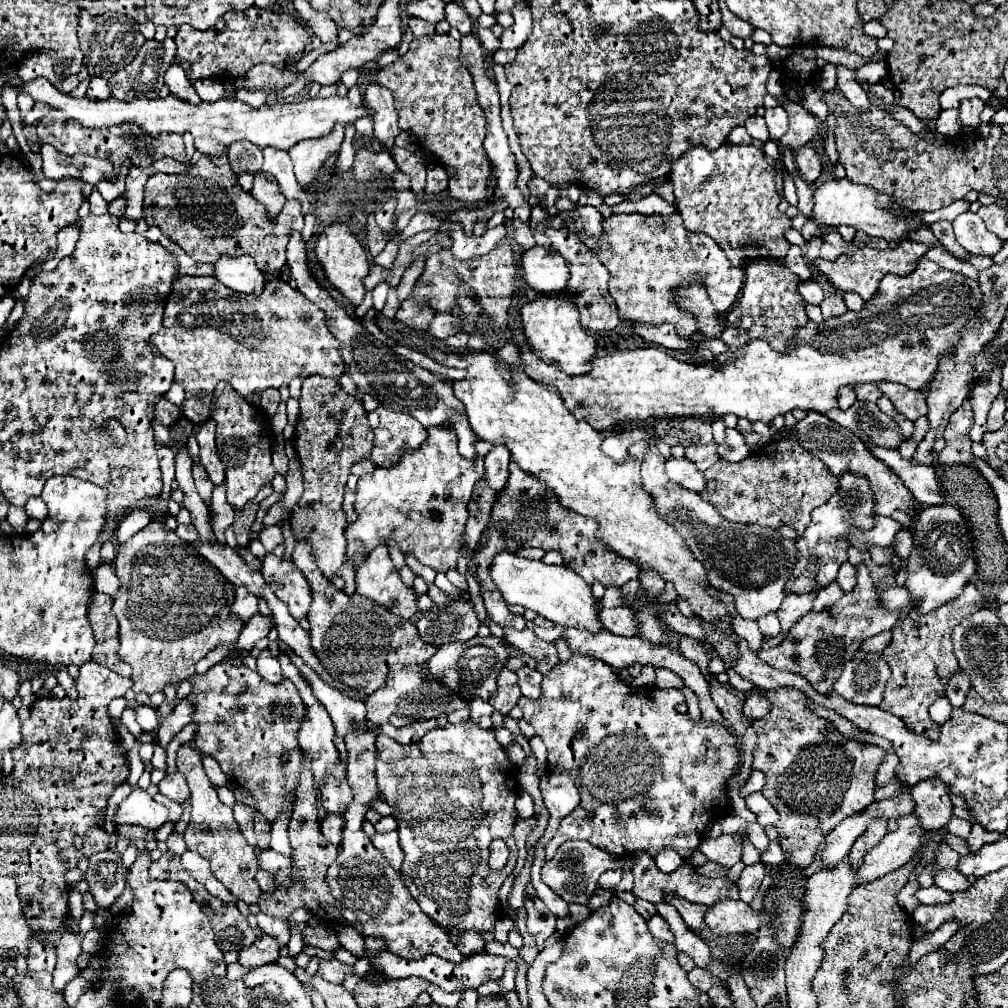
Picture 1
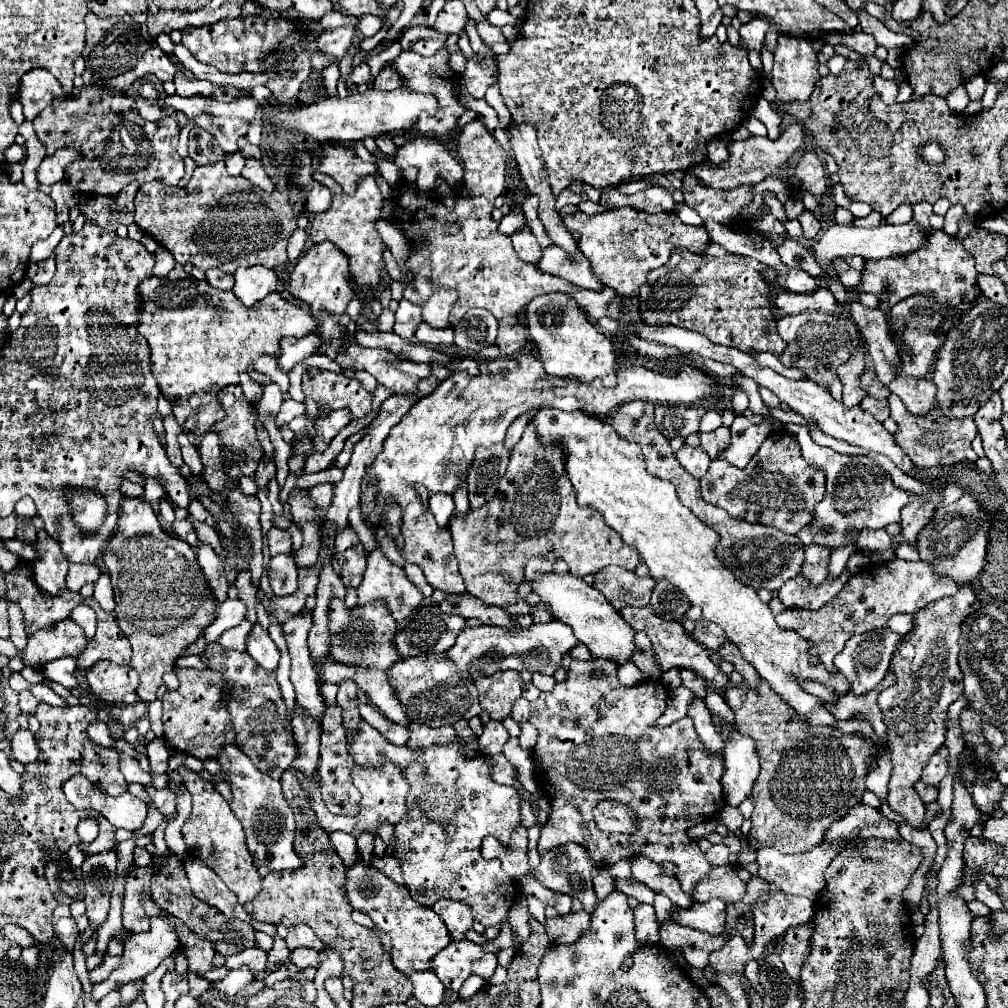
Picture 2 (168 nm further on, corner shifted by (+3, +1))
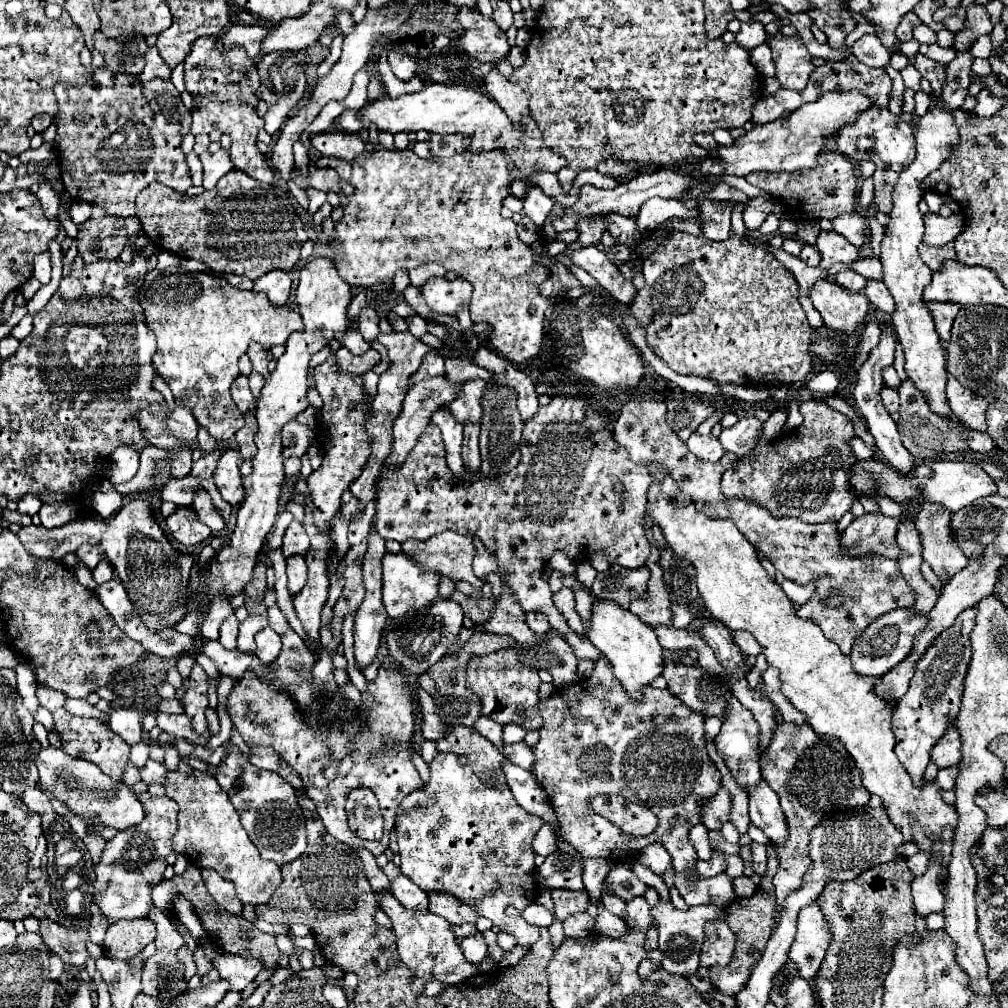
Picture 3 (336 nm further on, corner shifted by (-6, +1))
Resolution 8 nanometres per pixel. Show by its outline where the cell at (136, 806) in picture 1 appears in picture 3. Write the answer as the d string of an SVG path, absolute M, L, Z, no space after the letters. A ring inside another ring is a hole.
M40 747L36 767L40 771L40 787L50 791L52 797L62 801L64 807L78 817L98 817L102 825L114 827L118 831L134 827L144 819L142 803L130 791L130 787L122 781L108 779L108 775L104 775L94 763L86 759L74 759L56 747Z

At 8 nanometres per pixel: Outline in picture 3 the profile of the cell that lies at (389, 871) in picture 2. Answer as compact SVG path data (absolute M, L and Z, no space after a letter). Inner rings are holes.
M388 861L382 871L388 875L390 883L392 883L392 895L408 909L426 909L426 901L428 901L428 895L424 891L420 891L402 871L400 867L396 867L392 861Z

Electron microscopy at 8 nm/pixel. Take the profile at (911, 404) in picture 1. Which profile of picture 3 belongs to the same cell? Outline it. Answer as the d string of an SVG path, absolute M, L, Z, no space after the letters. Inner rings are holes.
M948 375L946 395L952 413L962 423L966 423L970 429L986 431L986 409L992 399L980 399L978 395L972 395L972 391L968 391L954 375Z

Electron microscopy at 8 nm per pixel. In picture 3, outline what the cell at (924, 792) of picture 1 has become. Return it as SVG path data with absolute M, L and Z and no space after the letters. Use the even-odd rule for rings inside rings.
M956 725L948 727L948 731L940 737L940 743L932 749L932 761L944 769L960 763L960 733L956 731Z

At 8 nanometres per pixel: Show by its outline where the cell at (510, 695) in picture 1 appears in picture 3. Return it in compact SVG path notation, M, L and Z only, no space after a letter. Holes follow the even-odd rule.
M502 649L490 655L472 657L466 667L466 687L478 695L482 705L482 715L494 719L496 723L516 723L526 731L538 731L542 727L540 711L538 711L538 687L540 677L536 667L520 661L522 649Z

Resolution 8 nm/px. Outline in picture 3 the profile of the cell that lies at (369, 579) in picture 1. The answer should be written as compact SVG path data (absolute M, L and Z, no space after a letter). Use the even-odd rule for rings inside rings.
M386 553L382 559L384 565L384 607L388 611L388 617L402 617L414 609L422 609L430 605L438 597L438 583L440 577L436 571L420 571L416 563L406 553Z

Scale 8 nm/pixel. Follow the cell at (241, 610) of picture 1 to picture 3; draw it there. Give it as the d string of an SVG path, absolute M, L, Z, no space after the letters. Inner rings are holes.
M230 615L220 627L220 639L218 641L226 649L236 649L236 637L238 637L238 621L236 621L236 615Z

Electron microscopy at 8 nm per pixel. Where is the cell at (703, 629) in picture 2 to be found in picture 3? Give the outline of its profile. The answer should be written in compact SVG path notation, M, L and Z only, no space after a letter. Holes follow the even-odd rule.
M736 631L734 633L734 643L742 649L744 655L760 655L760 643L756 643L754 635L748 631Z

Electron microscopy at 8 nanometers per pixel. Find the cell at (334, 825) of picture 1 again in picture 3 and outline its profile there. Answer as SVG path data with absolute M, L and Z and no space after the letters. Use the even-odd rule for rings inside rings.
M358 849L358 855L360 855L362 863L364 863L364 873L366 873L366 877L368 877L370 885L372 885L374 893L384 893L384 891L388 891L388 877L386 877L384 871L376 865L374 855L372 855L370 851L366 851L366 849Z

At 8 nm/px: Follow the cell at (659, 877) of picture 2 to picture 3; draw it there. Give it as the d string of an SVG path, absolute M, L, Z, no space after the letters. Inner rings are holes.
M652 843L638 853L638 863L650 867L656 875L664 875L664 869L668 869L672 865L672 859L670 859L668 851L664 851L664 847L660 847L660 843Z

